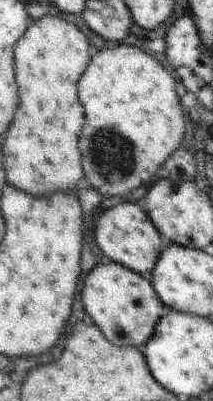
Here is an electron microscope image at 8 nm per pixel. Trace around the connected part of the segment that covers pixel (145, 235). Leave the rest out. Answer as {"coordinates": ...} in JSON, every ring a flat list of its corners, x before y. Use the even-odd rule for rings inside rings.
{"coordinates":[[125,202,115,205,102,213,97,223,97,245,100,250,110,261,143,275,149,274,157,257,169,243,170,241,165,240,157,231,142,203]]}

